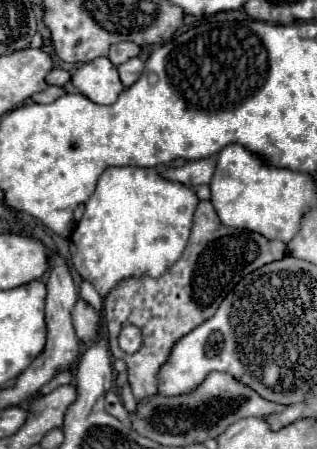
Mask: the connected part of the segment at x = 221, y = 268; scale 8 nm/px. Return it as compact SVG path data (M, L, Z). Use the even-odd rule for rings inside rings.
M200 201L198 203L192 221L194 221L194 225L192 225L190 241L188 241L182 257L164 275L160 275L158 279L148 277L148 275L122 279L110 291L110 295L104 299L104 317L106 317L110 351L116 359L124 359L124 363L128 365L128 383L130 383L130 389L132 389L138 403L144 403L146 399L156 395L158 373L160 373L162 365L166 363L166 359L170 355L170 349L176 345L176 341L180 337L184 337L186 333L190 333L194 327L202 325L206 319L210 319L216 313L220 301L224 301L224 297L234 289L234 285L240 279L244 279L248 273L264 267L266 263L272 263L272 261L278 261L278 259L286 257L286 253L288 253L286 243L282 243L278 239L270 241L270 239L262 237L260 233L252 233L252 231L244 231L244 229L232 229L232 227L222 225L220 219L216 217L216 211L212 209L210 201ZM126 325L140 327L142 335L144 335L144 343L142 343L140 351L136 351L134 355L128 355L118 347L118 333Z

